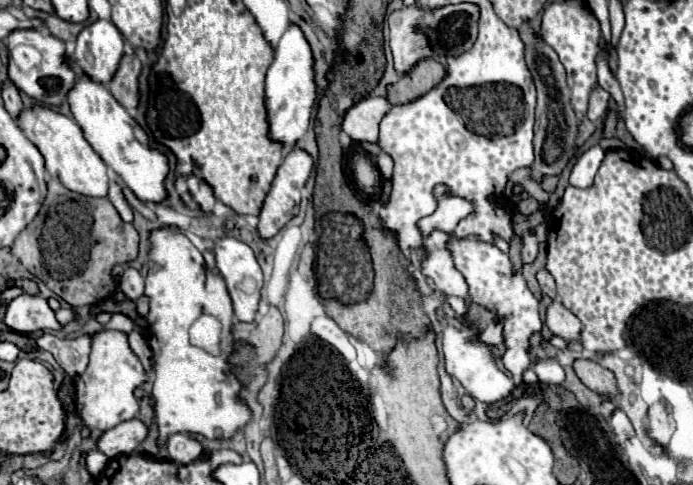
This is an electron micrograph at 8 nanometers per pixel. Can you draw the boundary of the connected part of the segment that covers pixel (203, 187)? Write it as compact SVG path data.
M189 176L187 178L187 186L189 186L189 194L193 196L193 202L203 210L203 212L211 212L215 206L215 196L213 190L209 188L209 184L205 184L201 178L197 176Z

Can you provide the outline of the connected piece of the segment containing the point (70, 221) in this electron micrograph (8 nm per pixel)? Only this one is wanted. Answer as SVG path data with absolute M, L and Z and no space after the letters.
M57 178L49 180L49 194L35 220L17 236L11 252L21 264L41 278L55 296L73 308L93 306L115 294L111 268L135 260L139 254L139 234L125 224L107 198L89 198L67 190Z

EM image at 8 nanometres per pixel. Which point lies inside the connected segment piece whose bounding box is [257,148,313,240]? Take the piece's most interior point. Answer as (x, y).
(282, 203)

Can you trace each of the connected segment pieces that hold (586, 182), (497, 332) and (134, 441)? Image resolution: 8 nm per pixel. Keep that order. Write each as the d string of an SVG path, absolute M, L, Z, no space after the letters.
M597 144L593 148L589 148L585 154L581 154L581 158L575 162L573 170L571 170L571 186L575 188L589 188L595 180L595 174L601 166L601 162L605 160L605 150Z
M493 320L493 322L485 328L481 340L485 340L487 344L493 344L493 346L499 346L499 344L505 340L505 338L503 338L503 326L501 326L501 322L499 322L499 320Z
M133 418L107 430L97 446L103 454L115 458L115 456L131 454L147 436L149 436L147 424L143 424L139 418Z

